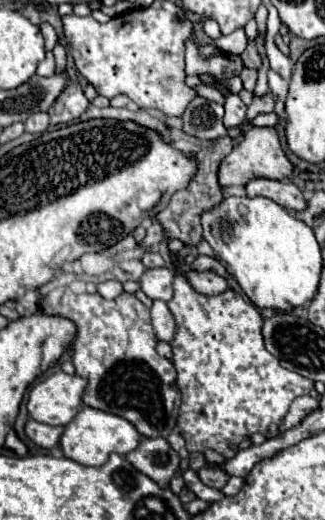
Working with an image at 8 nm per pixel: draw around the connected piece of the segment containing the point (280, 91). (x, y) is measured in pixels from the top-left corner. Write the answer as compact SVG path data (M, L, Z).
M274 71L268 73L268 85L270 85L270 93L272 95L276 95L280 99L286 97L286 93L288 93L288 81L282 79L278 73L274 73Z

